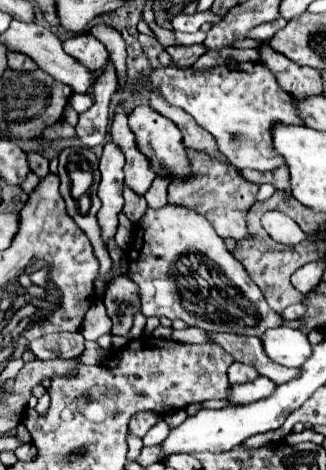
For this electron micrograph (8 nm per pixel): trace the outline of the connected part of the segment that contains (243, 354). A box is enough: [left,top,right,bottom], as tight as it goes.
[211,333,299,383]

